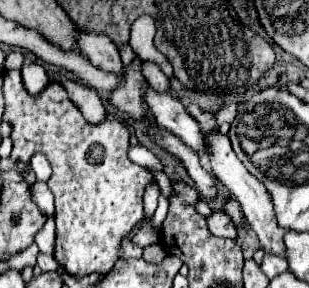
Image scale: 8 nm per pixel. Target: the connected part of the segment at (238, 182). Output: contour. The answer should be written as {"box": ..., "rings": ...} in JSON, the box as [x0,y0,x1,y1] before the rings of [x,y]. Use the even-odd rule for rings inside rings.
{"box":[204,126,286,254],"rings":[[[212,126],[210,130],[204,130],[204,140],[206,140],[206,150],[208,150],[208,164],[210,164],[212,172],[214,172],[214,176],[228,188],[230,196],[240,204],[240,208],[244,212],[244,218],[252,226],[252,230],[258,234],[264,252],[268,252],[268,254],[284,254],[286,248],[284,248],[284,240],[282,238],[284,238],[286,230],[284,228],[278,228],[278,222],[274,220],[274,210],[272,210],[272,204],[270,204],[270,196],[266,192],[266,186],[260,180],[256,180],[246,170],[246,166],[234,154],[228,136],[226,134],[220,134],[218,128]]]}

